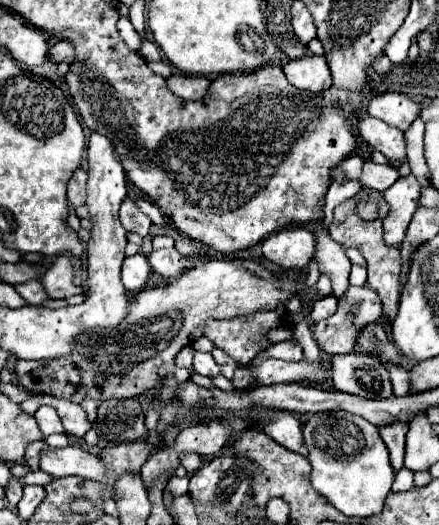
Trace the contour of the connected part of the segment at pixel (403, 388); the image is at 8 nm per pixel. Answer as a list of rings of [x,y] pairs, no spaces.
[[[387,366],[389,372],[391,372],[391,382],[393,382],[393,394],[395,396],[411,396],[411,388],[409,388],[409,372],[403,370],[403,368],[393,368],[393,366]]]

